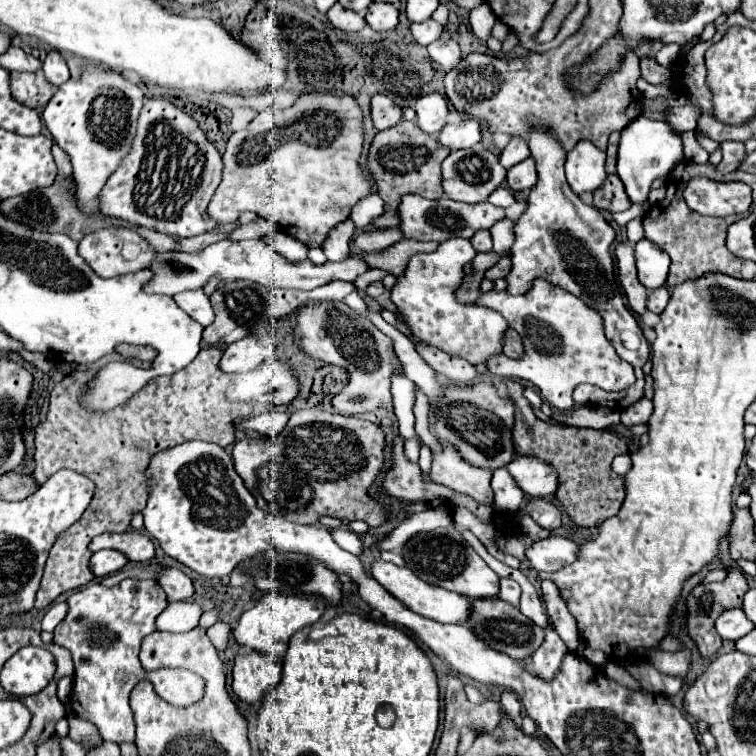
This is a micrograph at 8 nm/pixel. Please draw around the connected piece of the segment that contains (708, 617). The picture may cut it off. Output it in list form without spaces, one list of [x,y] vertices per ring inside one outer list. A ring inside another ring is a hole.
[[[729,568],[729,576],[723,582],[711,582],[711,584],[699,584],[691,590],[691,594],[685,600],[685,630],[689,638],[697,644],[697,650],[703,658],[711,658],[713,654],[719,652],[723,640],[715,630],[715,620],[719,614],[727,608],[739,608],[743,604],[743,596],[749,590],[747,580],[739,568]]]

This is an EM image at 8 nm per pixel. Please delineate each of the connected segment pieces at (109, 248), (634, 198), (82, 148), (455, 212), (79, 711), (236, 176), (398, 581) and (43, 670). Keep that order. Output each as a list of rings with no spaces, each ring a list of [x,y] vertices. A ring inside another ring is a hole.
[[[107,228],[87,234],[79,242],[79,254],[91,264],[91,268],[95,268],[95,272],[99,272],[99,276],[111,278],[123,272],[129,274],[147,268],[147,264],[151,264],[151,258],[155,256],[155,250],[141,236],[135,236],[135,232],[127,232],[125,228]]]
[[[639,116],[639,120],[633,120],[623,128],[621,132],[621,142],[619,142],[619,160],[617,160],[617,174],[621,182],[625,184],[625,192],[633,204],[643,204],[647,210],[645,202],[651,190],[651,184],[659,176],[667,176],[671,168],[677,164],[677,160],[683,158],[683,144],[681,136],[667,124],[667,122],[657,122],[649,120],[645,116]]]
[[[87,64],[81,70],[81,76],[77,80],[69,78],[59,86],[59,92],[49,100],[49,104],[43,110],[43,122],[47,130],[51,132],[53,140],[69,154],[73,164],[73,178],[77,182],[77,196],[79,196],[79,208],[87,214],[97,214],[97,198],[107,182],[107,176],[119,166],[119,160],[131,150],[131,140],[137,132],[137,116],[143,108],[143,92],[137,84],[129,82],[121,72],[111,68],[101,68]]]
[[[407,194],[407,196],[403,196],[403,202],[399,206],[399,216],[401,216],[401,230],[403,230],[405,238],[445,242],[453,236],[471,238],[477,230],[491,228],[497,220],[505,218],[505,210],[497,208],[489,202],[463,204],[463,202],[449,200],[447,196],[443,196],[441,200],[427,200],[427,198],[421,198],[417,194]]]
[[[127,578],[113,588],[105,588],[101,584],[91,584],[91,586],[81,588],[79,592],[71,594],[67,604],[69,604],[69,614],[55,628],[53,636],[55,636],[55,644],[67,648],[73,654],[73,662],[75,662],[75,686],[73,686],[73,692],[69,698],[69,706],[79,718],[95,724],[99,728],[103,740],[111,740],[117,744],[121,744],[121,742],[135,744],[135,720],[133,720],[133,710],[129,706],[129,694],[139,680],[151,681],[160,697],[173,706],[179,706],[179,708],[187,708],[191,704],[197,704],[203,698],[205,680],[197,674],[187,674],[183,670],[171,669],[146,672],[141,668],[141,662],[139,662],[141,640],[157,630],[155,620],[169,604],[163,588],[155,580]]]
[[[325,90],[325,92],[311,92],[311,94],[303,94],[291,108],[269,108],[263,110],[255,116],[255,120],[251,120],[251,124],[239,132],[235,132],[229,142],[227,142],[227,150],[223,154],[223,180],[219,184],[219,188],[215,190],[211,202],[209,202],[209,214],[211,218],[215,218],[219,224],[229,224],[229,222],[237,222],[241,212],[255,212],[259,216],[267,216],[271,220],[275,220],[275,224],[279,224],[281,230],[285,230],[289,236],[301,240],[305,246],[317,246],[321,248],[323,240],[327,238],[329,230],[335,228],[339,222],[345,222],[351,214],[351,208],[363,198],[367,196],[367,192],[371,192],[371,182],[369,178],[361,172],[359,168],[359,158],[363,152],[363,110],[357,104],[357,98],[351,96],[349,92],[341,92],[341,90]]]
[[[377,560],[373,566],[371,566],[371,576],[389,592],[393,594],[397,600],[401,600],[407,608],[411,608],[413,612],[421,614],[421,616],[427,616],[431,620],[439,620],[439,622],[449,622],[449,624],[465,624],[467,622],[467,616],[471,612],[471,600],[457,594],[457,592],[451,592],[451,590],[445,590],[441,586],[435,586],[435,584],[427,584],[423,582],[421,578],[417,578],[409,568],[401,568],[401,566],[395,566],[391,562],[385,562],[385,560]]]
[[[21,648],[1,670],[1,686],[11,696],[33,696],[41,692],[55,674],[55,658],[45,648]]]

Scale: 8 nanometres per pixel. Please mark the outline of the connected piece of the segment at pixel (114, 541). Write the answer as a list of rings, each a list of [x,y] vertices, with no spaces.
[[[127,530],[123,534],[99,534],[89,544],[91,552],[99,552],[103,548],[121,550],[131,562],[147,562],[155,554],[155,546],[151,538],[137,530]]]

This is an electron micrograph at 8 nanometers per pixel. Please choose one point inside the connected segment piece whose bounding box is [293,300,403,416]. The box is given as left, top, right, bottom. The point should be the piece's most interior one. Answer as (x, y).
(330, 331)

